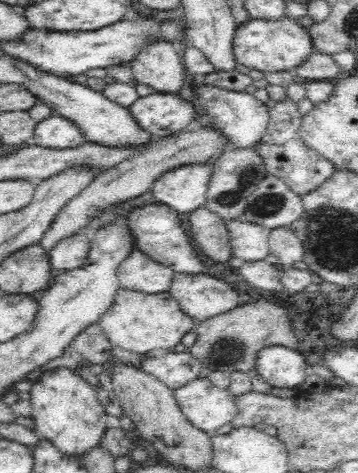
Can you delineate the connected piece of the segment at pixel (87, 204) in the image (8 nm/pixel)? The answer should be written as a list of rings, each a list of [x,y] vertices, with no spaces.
[[[194,126],[189,130],[183,130],[169,137],[159,137],[153,144],[147,146],[141,152],[133,154],[131,158],[115,164],[113,168],[102,171],[89,183],[81,192],[77,193],[65,206],[61,212],[54,216],[53,222],[49,225],[45,234],[38,242],[45,252],[68,236],[77,234],[97,218],[99,214],[108,206],[131,200],[136,196],[141,196],[144,192],[150,191],[152,184],[164,173],[172,168],[180,167],[184,164],[203,164],[213,162],[225,150],[230,148],[228,140],[217,129],[212,127]]]

